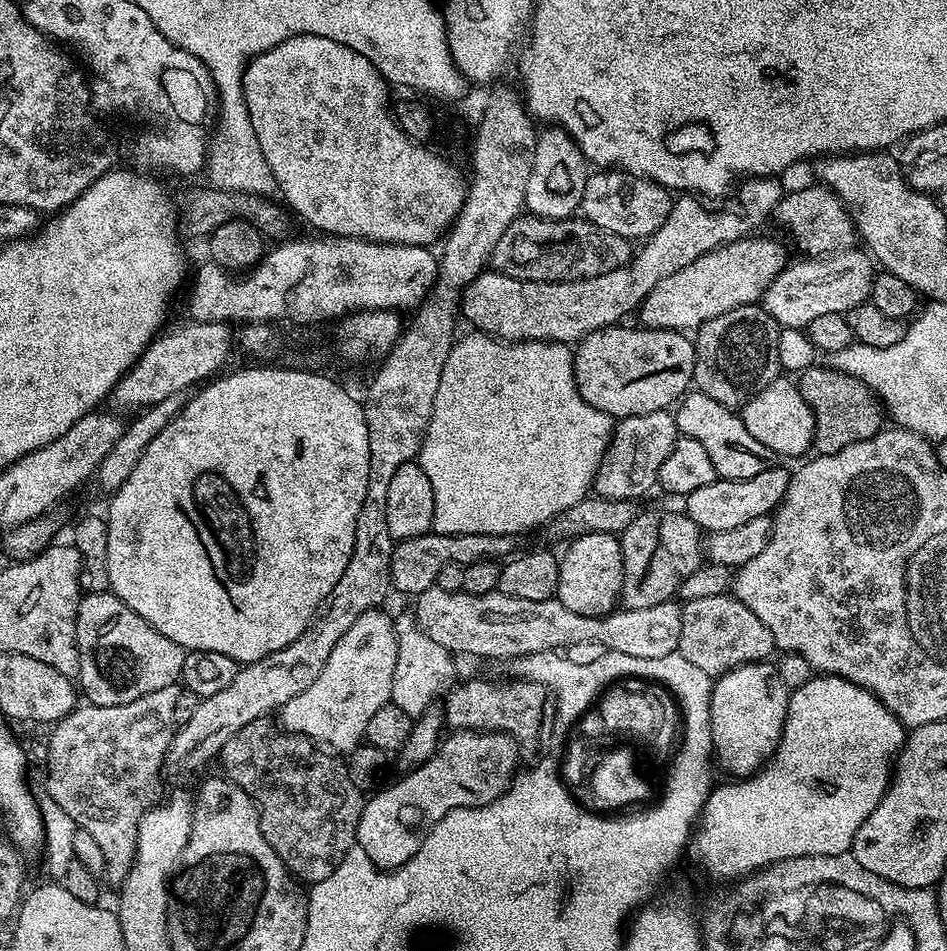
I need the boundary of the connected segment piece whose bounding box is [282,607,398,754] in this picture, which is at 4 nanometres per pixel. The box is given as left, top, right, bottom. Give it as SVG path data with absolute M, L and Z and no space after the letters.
M375 607L369 612L363 612L350 626L350 630L346 630L342 638L338 638L334 650L330 650L330 658L326 658L326 666L322 666L322 674L318 674L318 678L314 678L314 683L306 686L302 694L290 698L290 702L284 704L283 727L289 733L306 736L309 740L319 742L340 754L351 753L352 749L365 739L364 731L370 718L374 718L374 714L391 701L391 682L394 677L395 662L398 660L398 638L393 617L391 615L388 617L386 613L380 611L384 610Z

